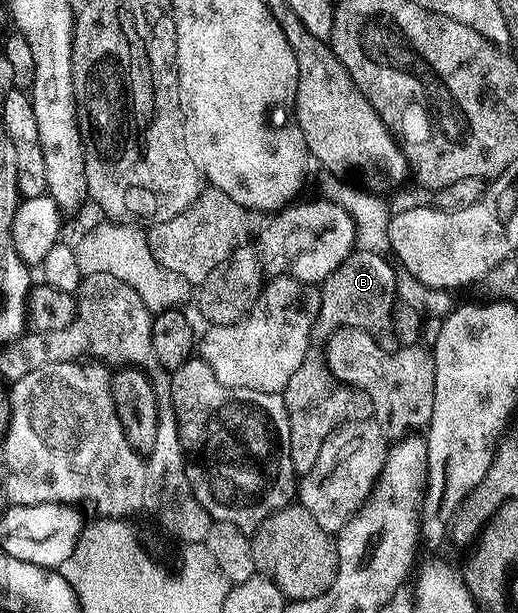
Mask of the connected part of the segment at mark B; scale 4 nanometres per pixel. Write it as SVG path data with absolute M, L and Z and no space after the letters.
M355 249L320 283L322 299L320 312L312 331L315 343L325 343L332 332L341 326L357 326L380 348L393 350L398 341L392 328L392 316L396 305L397 278L396 270L390 267L389 257L378 252Z

